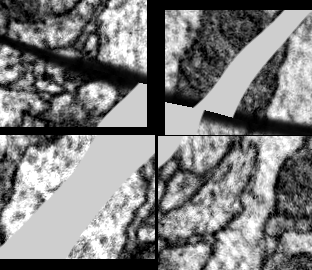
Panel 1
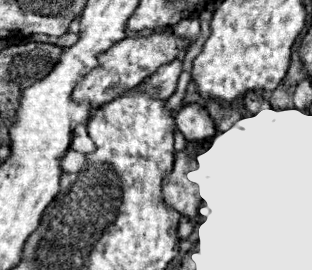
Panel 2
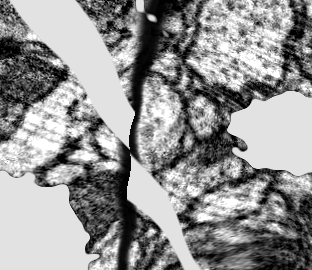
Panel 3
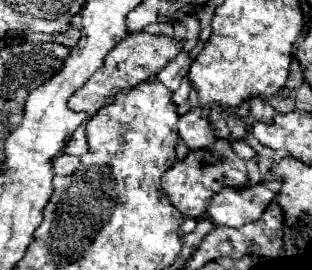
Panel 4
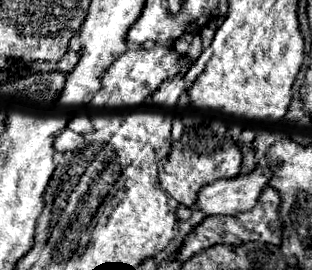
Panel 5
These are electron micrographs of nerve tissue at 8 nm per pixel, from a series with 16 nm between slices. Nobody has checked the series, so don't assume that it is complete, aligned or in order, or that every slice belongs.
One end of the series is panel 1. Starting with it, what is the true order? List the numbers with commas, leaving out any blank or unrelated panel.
1, 2, 5, 3, 4

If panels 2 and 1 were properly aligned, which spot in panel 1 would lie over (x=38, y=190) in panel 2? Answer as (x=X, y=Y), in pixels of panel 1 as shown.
(x=285, y=107)

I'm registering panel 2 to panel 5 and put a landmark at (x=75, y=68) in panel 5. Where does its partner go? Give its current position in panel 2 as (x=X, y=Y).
(x=75, y=45)

